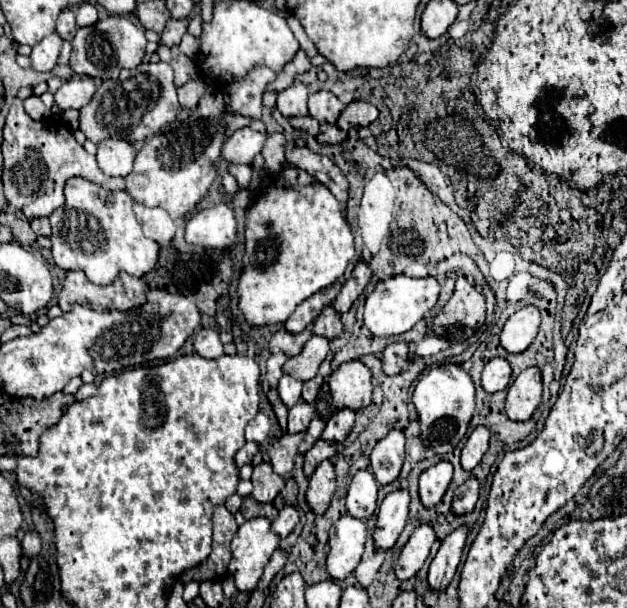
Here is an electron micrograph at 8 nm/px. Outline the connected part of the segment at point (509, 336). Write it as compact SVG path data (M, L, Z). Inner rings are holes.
M534 305L518 309L514 315L508 317L506 325L502 327L500 345L512 355L526 351L534 341L534 337L538 335L538 325L540 325L540 311Z

